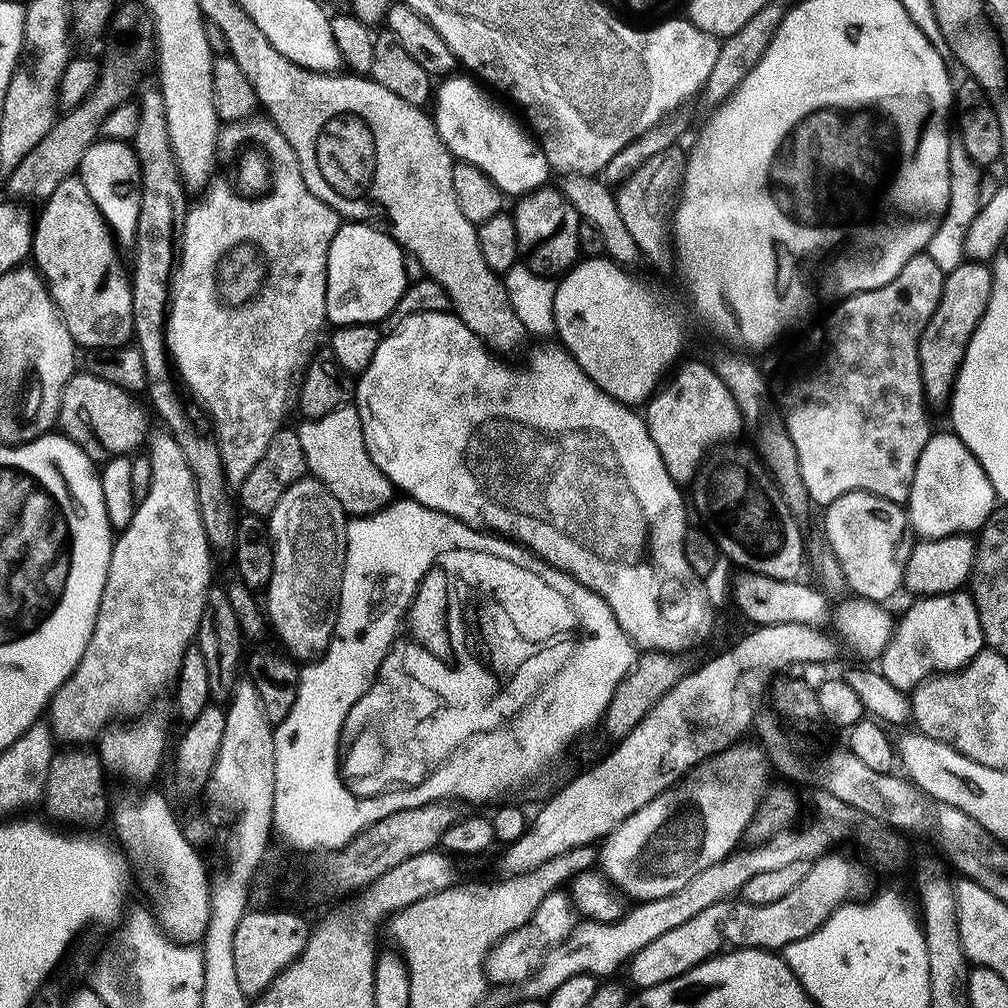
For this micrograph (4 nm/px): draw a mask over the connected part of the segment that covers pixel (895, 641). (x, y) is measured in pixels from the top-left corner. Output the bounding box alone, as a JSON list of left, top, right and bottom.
[878,590,985,690]

